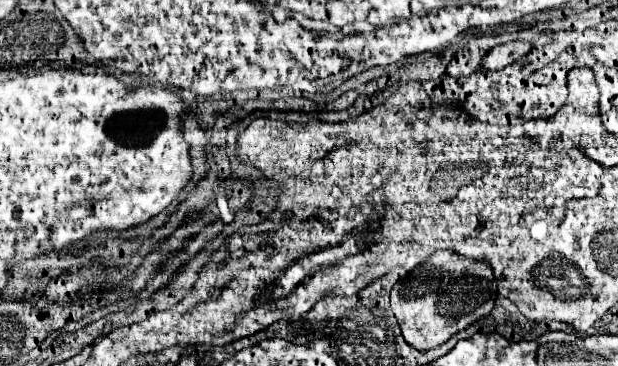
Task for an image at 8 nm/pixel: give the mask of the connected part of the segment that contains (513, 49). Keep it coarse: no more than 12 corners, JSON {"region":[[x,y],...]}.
{"region":[[529,40],[495,46],[483,68],[501,70],[531,52]]}

